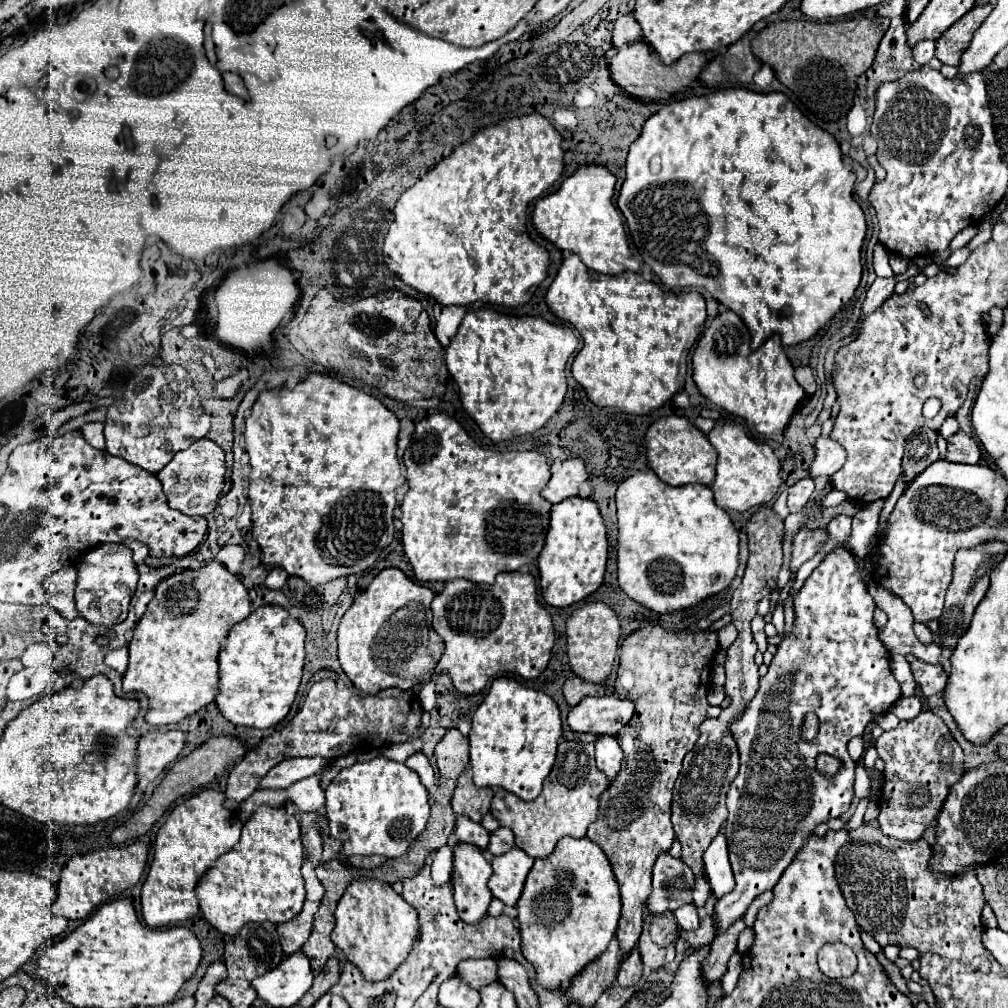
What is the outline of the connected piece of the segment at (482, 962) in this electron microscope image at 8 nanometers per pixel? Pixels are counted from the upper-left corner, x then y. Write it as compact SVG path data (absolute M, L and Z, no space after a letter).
M493 958L461 960L455 976L459 976L459 980L463 980L471 988L481 988L497 980L497 964Z

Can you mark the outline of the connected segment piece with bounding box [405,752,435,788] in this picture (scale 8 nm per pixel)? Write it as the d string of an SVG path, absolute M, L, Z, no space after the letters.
M415 752L415 754L411 754L407 760L405 760L405 764L409 766L409 768L413 768L417 774L419 774L419 778L421 778L421 782L429 788L429 786L433 786L433 768L431 768L431 764L429 764L429 760L425 758L425 754L423 752Z

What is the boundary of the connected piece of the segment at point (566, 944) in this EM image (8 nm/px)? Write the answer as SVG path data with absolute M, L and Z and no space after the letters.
M561 838L551 856L535 860L531 876L527 876L527 884L523 886L523 896L517 904L521 952L535 968L537 984L553 992L563 990L563 982L571 982L575 972L581 972L587 964L591 964L591 960L595 960L595 956L601 956L607 950L611 938L615 936L620 917L620 892L607 856L587 838Z

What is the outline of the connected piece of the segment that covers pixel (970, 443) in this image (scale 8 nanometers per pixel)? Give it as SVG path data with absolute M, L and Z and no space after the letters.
M963 430L947 438L947 460L949 462L961 462L961 464L977 464L981 458L981 448L979 442L971 436L967 436Z

